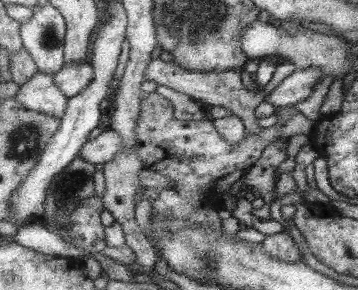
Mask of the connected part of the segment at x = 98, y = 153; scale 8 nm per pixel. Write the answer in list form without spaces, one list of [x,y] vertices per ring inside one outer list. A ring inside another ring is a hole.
[[[110,128],[85,144],[80,157],[91,164],[104,164],[116,157],[123,148],[123,143],[122,135]]]

